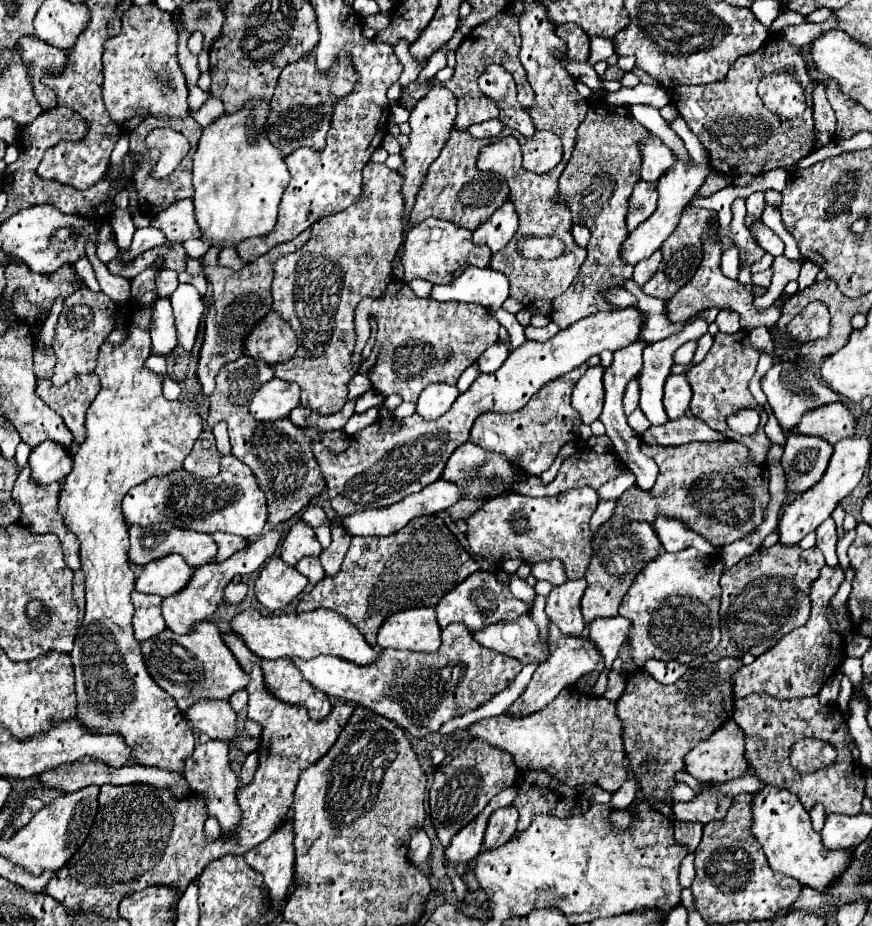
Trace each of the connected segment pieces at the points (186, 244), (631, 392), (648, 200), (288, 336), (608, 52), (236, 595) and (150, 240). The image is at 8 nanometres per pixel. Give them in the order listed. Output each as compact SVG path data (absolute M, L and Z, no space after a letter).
M199 239L183 241L181 245L183 245L183 249L187 251L187 255L191 255L191 257L201 257L201 255L205 255L205 253L207 253L207 249L209 249L209 245L205 245L205 243L203 243L203 241L199 241Z
M637 379L629 381L627 391L623 395L623 407L625 407L625 415L631 415L639 407L639 381Z
M639 181L629 197L627 231L631 233L633 229L637 229L643 221L647 221L653 215L655 209L657 209L655 185L645 185L645 181Z
M271 311L265 321L247 337L245 351L251 357L265 359L265 363L275 365L287 361L297 351L297 339L293 329L279 317L279 313Z
M591 37L591 55L589 55L589 65L595 65L599 61L607 61L615 51L613 51L613 43L611 39L603 39L603 37Z
M229 583L227 587L225 587L225 593L223 593L223 601L225 603L241 603L243 599L245 599L245 595L247 595L247 585L245 583Z
M155 227L137 229L129 251L123 253L123 255L119 255L119 257L121 257L123 261L131 261L131 259L135 259L137 255L145 253L147 249L155 249L155 247L161 247L161 245L167 245L167 243L169 243L169 241L165 239L165 235L163 235L159 229L155 229Z

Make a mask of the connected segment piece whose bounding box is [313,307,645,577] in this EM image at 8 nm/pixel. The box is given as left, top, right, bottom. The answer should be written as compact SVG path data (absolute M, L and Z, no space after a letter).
M635 307L601 311L597 315L585 317L561 329L553 339L545 343L525 341L519 349L511 351L507 361L495 373L481 373L471 383L471 387L457 397L451 409L439 419L425 421L417 413L401 419L383 417L377 423L355 433L351 437L349 449L341 455L331 455L321 443L315 443L313 453L327 481L329 501L335 511L333 529L337 531L333 535L333 543L319 555L325 575L335 577L339 573L351 543L351 537L345 537L347 533L341 527L343 517L365 509L389 507L401 501L403 497L421 491L425 485L441 479L447 457L453 453L453 449L457 449L457 445L469 441L471 425L481 413L485 411L511 413L521 409L531 399L531 395L537 393L545 383L583 365L589 357L599 355L603 351L617 351L639 341L643 321L645 321L643 311Z

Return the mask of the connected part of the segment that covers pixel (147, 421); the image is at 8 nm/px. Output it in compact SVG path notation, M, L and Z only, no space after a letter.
M131 305L129 317L129 337L123 345L103 345L99 349L95 373L101 379L101 391L95 401L87 409L87 437L77 447L73 455L73 469L65 479L65 485L59 495L59 511L69 531L73 531L81 543L81 571L85 573L85 595L87 609L83 623L75 637L75 647L71 651L73 667L75 667L75 691L77 691L77 719L91 733L119 733L127 747L131 749L131 761L157 767L165 771L173 771L183 775L185 761L193 755L193 735L191 727L185 723L185 715L179 711L173 697L157 687L157 683L149 677L145 667L141 647L135 641L131 617L133 603L131 591L135 585L135 575L129 567L129 537L127 525L121 515L121 501L127 491L151 477L165 477L171 471L183 467L183 459L191 453L193 443L203 431L201 417L197 409L187 403L167 401L161 393L161 375L143 367L143 361L151 353L149 339L149 323L151 323L151 307L147 305L143 311L137 311Z

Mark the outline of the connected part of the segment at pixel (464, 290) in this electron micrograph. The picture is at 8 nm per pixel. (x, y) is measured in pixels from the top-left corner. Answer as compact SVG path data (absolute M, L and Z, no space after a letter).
M465 269L451 285L435 285L431 299L477 303L487 309L499 309L509 297L509 279L495 269Z

